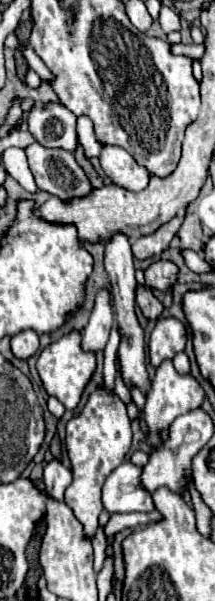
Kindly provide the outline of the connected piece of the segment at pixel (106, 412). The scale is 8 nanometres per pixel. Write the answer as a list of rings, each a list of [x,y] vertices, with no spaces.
[[[98,385],[94,393],[88,397],[82,413],[68,419],[66,423],[66,449],[74,475],[72,483],[66,489],[66,505],[84,525],[86,537],[92,537],[98,527],[98,515],[102,511],[100,489],[104,477],[124,461],[130,449],[130,441],[132,441],[132,429],[126,405],[114,391],[106,389],[106,385]]]

